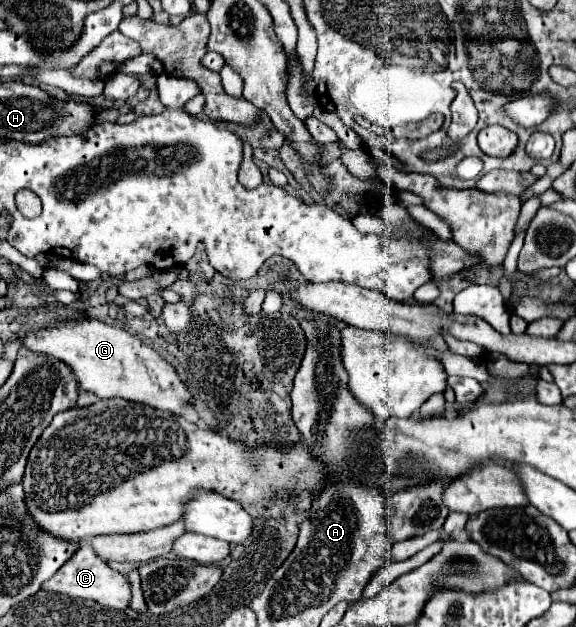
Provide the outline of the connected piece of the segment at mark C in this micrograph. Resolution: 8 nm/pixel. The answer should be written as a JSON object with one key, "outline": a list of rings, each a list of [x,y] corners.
{"outline":[[[82,543],[82,547],[72,555],[72,559],[68,559],[60,571],[56,575],[52,575],[44,585],[44,591],[54,591],[54,593],[64,593],[68,597],[74,599],[92,599],[104,607],[110,609],[126,609],[132,601],[132,587],[130,581],[120,575],[118,571],[110,569],[98,555],[96,551],[92,551],[90,543]]]}

